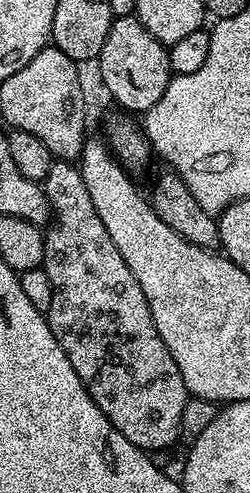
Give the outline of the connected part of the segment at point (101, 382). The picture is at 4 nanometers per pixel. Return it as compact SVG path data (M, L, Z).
M62 160L52 161L49 172L41 185L47 203L51 205L49 225L43 235L45 256L41 267L49 276L49 284L53 286L53 298L45 312L49 328L57 336L65 356L69 356L69 364L73 364L73 372L77 372L77 376L81 376L81 384L85 384L89 396L95 401L97 408L101 408L103 415L111 421L113 428L117 428L117 432L121 432L121 436L125 436L125 440L129 440L134 446L140 446L142 450L148 452L163 450L166 446L173 445L175 441L180 441L181 412L185 412L185 404L189 395L185 388L185 380L181 380L181 372L177 368L169 348L165 348L165 340L161 340L161 336L157 332L157 324L153 324L153 316L149 304L145 300L145 292L141 292L141 284L137 284L133 272L129 272L129 264L125 264L125 260L121 260L121 252L117 252L117 244L113 244L105 224L101 224L101 216L97 216L97 208L93 208L93 200L89 200L89 191L85 188L85 180L78 165Z

